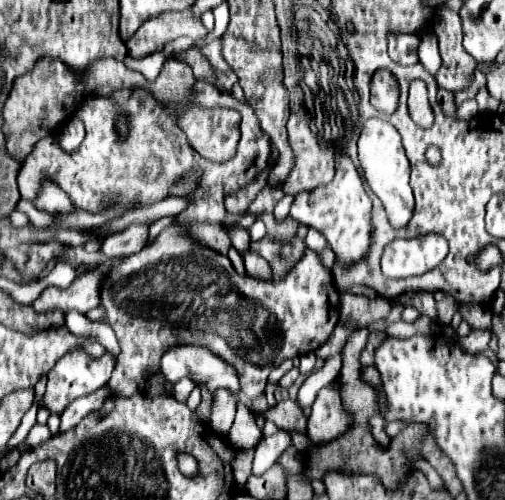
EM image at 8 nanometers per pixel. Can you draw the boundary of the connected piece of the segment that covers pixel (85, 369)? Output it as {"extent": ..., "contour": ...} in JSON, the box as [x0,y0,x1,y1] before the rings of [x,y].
{"extent":[42,351,116,415],"contour":[[[70,351],[68,355],[64,355],[64,359],[58,359],[56,367],[52,367],[52,371],[48,373],[48,385],[46,385],[46,393],[42,397],[44,407],[50,413],[60,415],[76,397],[94,393],[96,389],[104,387],[112,375],[112,369],[116,365],[116,359],[110,351],[106,351],[104,355],[100,355],[100,359],[92,359],[92,355],[84,355],[84,351]]]}

